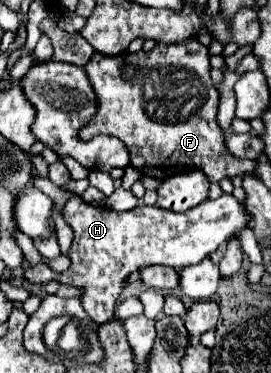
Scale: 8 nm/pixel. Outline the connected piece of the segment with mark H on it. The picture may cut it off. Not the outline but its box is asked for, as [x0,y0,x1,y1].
[22,194,250,324]

